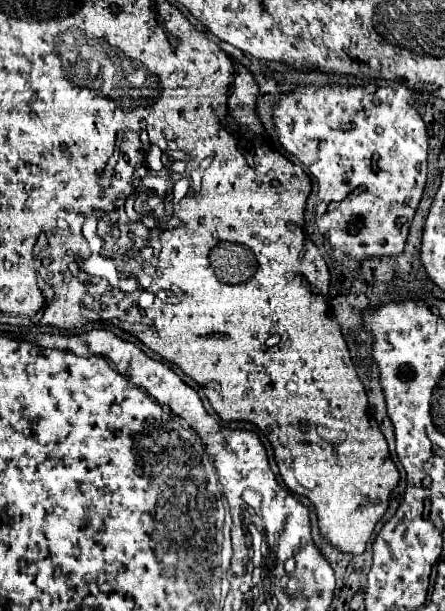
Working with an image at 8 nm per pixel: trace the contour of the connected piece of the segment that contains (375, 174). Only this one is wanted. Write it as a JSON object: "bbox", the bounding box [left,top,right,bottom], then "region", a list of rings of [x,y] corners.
{"bbox":[275,84,427,258],"region":[[[375,84],[365,86],[299,86],[291,94],[279,96],[275,108],[275,128],[281,146],[303,162],[317,178],[317,228],[333,248],[347,252],[351,258],[393,256],[403,252],[409,224],[421,202],[427,180],[427,132],[425,122],[393,88]]]}

